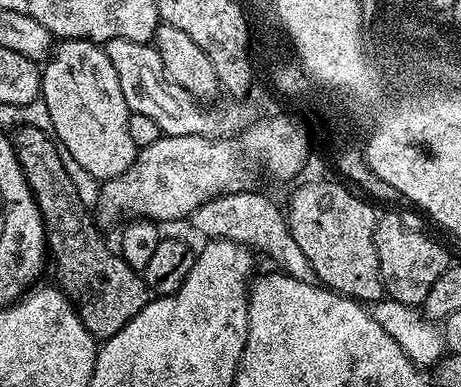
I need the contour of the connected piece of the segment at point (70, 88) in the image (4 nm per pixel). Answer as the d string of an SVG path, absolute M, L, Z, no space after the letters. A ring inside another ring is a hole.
M60 40L43 65L40 96L61 149L96 182L121 176L134 162L138 149L130 139L126 98L122 98L118 74L101 45L93 40Z

